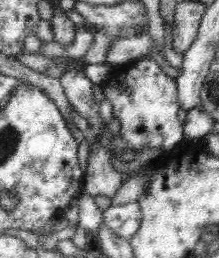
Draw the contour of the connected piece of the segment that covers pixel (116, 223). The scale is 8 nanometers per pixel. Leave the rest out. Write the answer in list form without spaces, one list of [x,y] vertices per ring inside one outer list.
[[[138,202],[112,205],[102,213],[102,223],[111,232],[125,240],[133,237],[141,227],[141,209]]]

